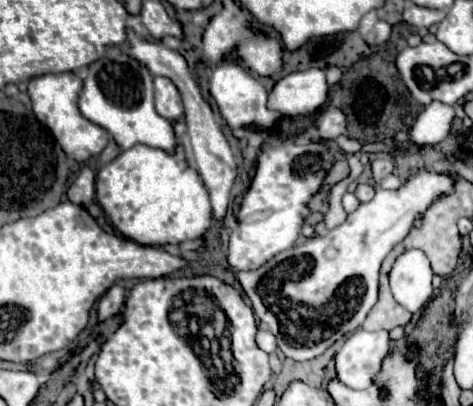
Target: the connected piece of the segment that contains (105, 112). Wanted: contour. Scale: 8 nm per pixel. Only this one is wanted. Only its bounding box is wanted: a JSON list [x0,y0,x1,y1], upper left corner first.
[79,48,179,154]

